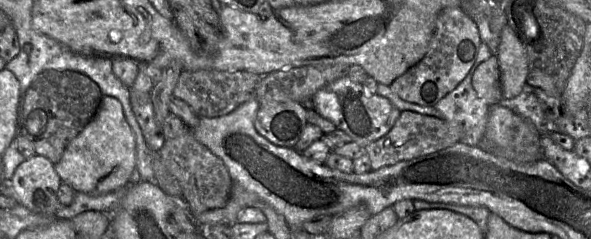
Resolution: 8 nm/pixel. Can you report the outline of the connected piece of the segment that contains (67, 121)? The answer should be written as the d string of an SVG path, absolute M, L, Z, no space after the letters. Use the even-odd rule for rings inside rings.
M43 70L26 91L19 133L32 142L36 154L56 164L70 141L95 116L103 96L98 84L85 74L72 70Z

